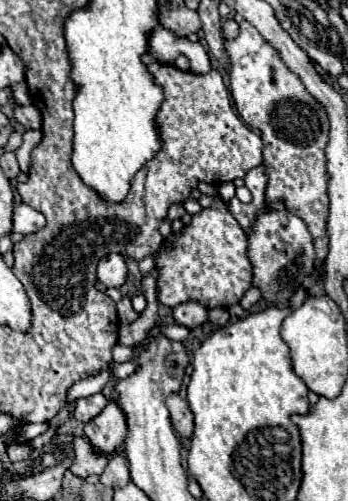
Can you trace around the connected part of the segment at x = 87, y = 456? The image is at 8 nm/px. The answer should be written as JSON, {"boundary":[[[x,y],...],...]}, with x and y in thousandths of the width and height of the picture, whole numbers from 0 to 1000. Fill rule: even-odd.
{"boundary":[[[221,876],[216,884],[216,916],[210,916],[210,932],[204,940],[221,948],[221,952],[250,952],[250,948],[290,948],[296,936],[307,932],[307,924],[342,908],[342,900],[325,900],[313,908],[302,904],[284,904],[267,896],[267,888],[250,880],[250,876]]]}

